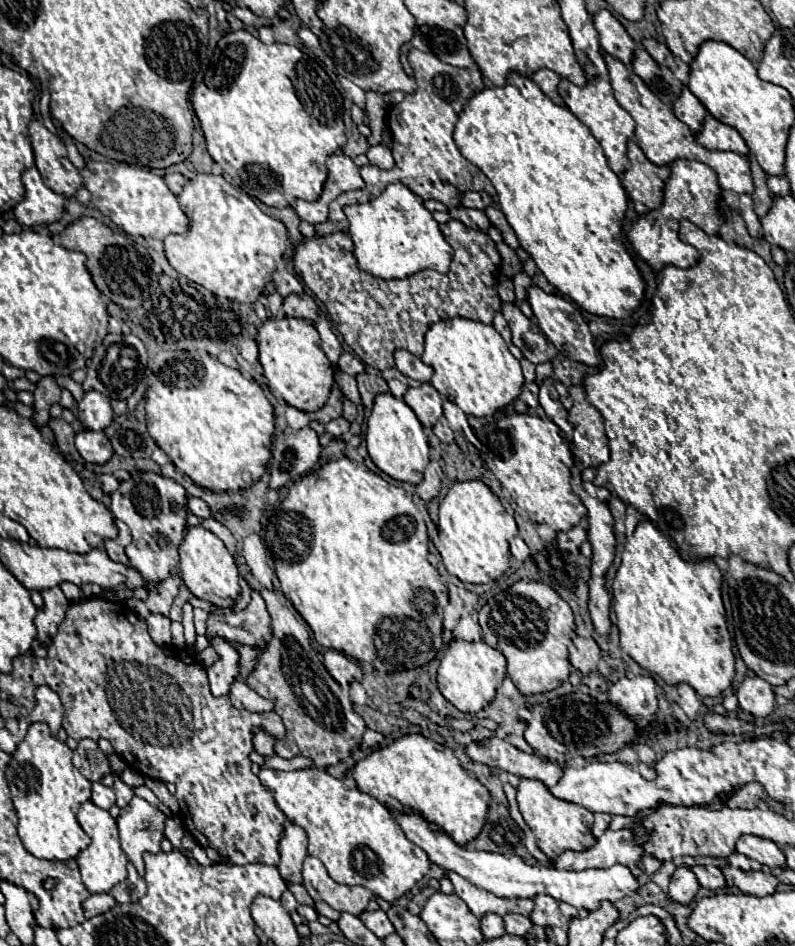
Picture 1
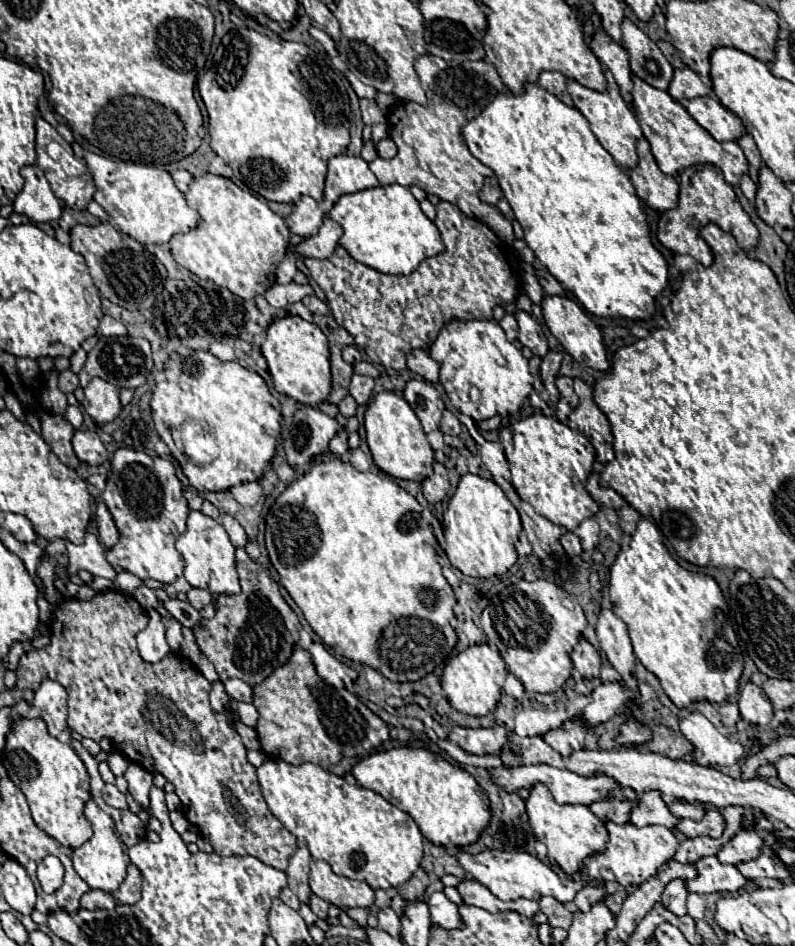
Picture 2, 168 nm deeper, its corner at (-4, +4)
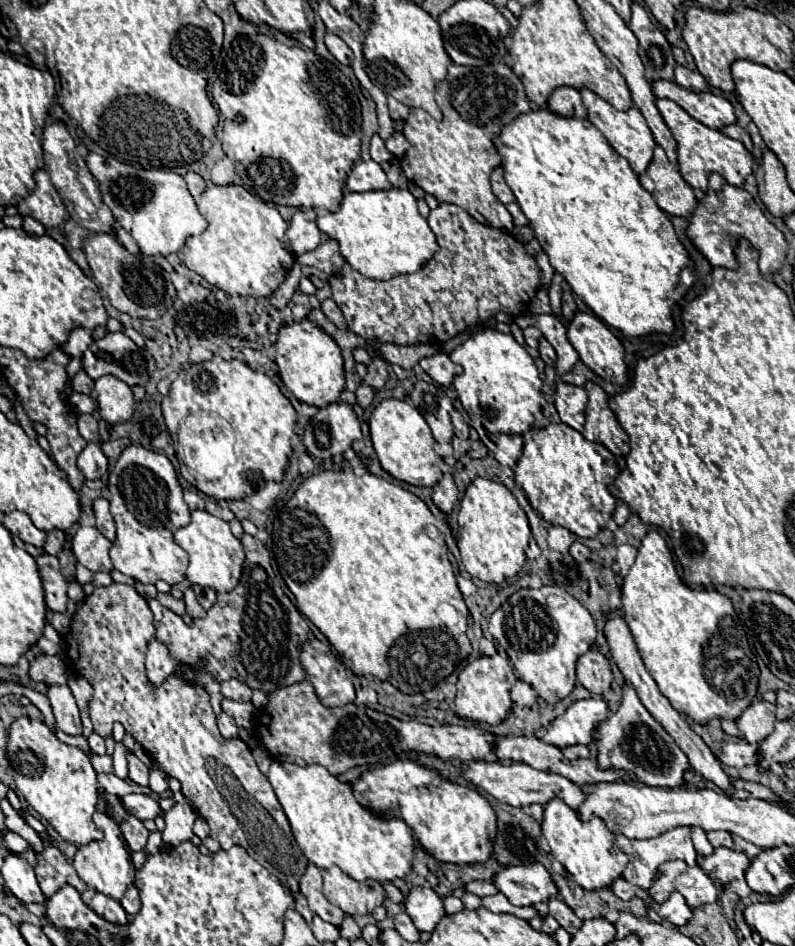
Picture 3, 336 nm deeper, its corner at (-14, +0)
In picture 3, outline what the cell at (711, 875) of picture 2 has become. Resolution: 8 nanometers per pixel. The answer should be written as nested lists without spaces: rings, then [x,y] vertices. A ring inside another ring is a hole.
[[[670,861],[662,865],[662,875],[658,875],[658,883],[650,887],[650,895],[656,903],[664,903],[672,891],[678,891],[686,897],[690,907],[698,907],[702,903],[714,903],[722,895],[722,885],[702,867],[686,865],[682,861]]]

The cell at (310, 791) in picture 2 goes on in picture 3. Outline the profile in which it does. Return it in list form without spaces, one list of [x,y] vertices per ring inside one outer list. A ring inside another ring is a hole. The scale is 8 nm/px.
[[[274,761],[268,781],[290,821],[292,835],[302,853],[320,869],[338,865],[356,881],[374,879],[378,883],[402,879],[414,865],[416,837],[398,815],[380,815],[362,807],[348,783],[338,781],[322,765],[298,767]]]

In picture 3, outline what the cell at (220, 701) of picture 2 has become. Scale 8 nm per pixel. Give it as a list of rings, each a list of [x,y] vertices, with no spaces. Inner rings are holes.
[[[222,711],[220,713],[220,717],[218,717],[218,729],[220,729],[220,733],[222,733],[222,737],[236,737],[238,735],[238,727],[236,727],[236,721],[234,721],[234,717],[232,715],[228,715],[226,711]]]

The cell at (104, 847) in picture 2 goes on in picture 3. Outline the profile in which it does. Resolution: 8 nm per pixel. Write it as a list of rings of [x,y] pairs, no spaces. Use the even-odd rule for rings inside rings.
[[[96,811],[96,813],[94,813],[94,823],[96,823],[98,829],[102,829],[104,839],[102,839],[102,841],[92,841],[92,843],[88,843],[86,847],[78,847],[76,857],[74,857],[72,863],[74,863],[76,873],[80,875],[80,879],[82,879],[88,887],[92,887],[92,889],[96,889],[96,891],[100,891],[100,893],[104,893],[104,895],[120,901],[120,899],[124,897],[126,889],[134,883],[130,853],[128,853],[128,849],[126,849],[126,845],[124,845],[122,831],[120,831],[120,827],[114,823],[114,819],[110,819],[104,811]]]

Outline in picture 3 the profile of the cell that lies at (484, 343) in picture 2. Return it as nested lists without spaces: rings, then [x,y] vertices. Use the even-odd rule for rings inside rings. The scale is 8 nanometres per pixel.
[[[484,329],[458,345],[450,359],[462,365],[462,373],[454,377],[454,389],[464,411],[478,417],[488,433],[522,435],[532,427],[534,415],[544,405],[542,379],[534,359],[510,333]]]

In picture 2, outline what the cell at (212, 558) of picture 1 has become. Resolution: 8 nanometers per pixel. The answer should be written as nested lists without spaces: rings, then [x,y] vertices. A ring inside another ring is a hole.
[[[190,511],[186,521],[186,531],[176,539],[176,549],[182,553],[186,561],[184,577],[192,587],[206,589],[212,595],[220,595],[220,593],[228,595],[240,591],[236,563],[234,563],[234,545],[230,543],[224,527],[212,517],[206,517],[200,511]]]

